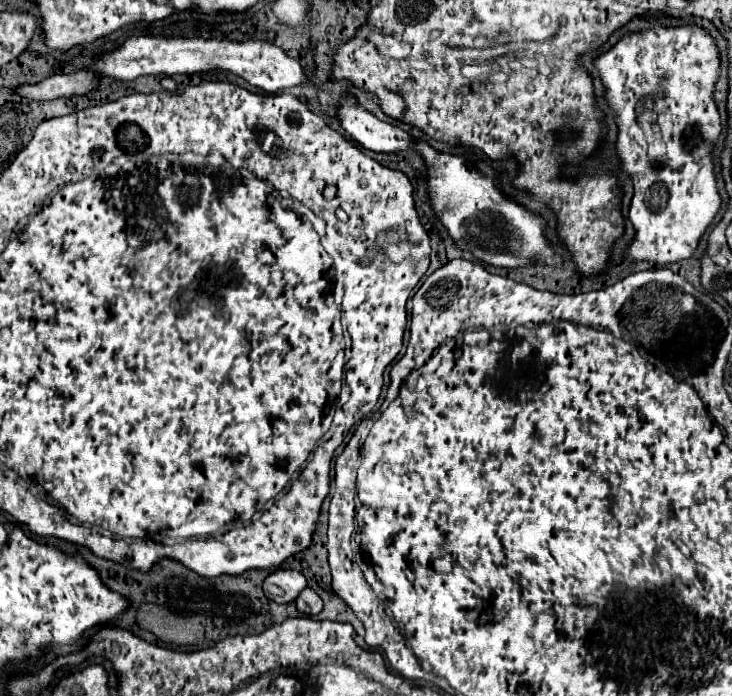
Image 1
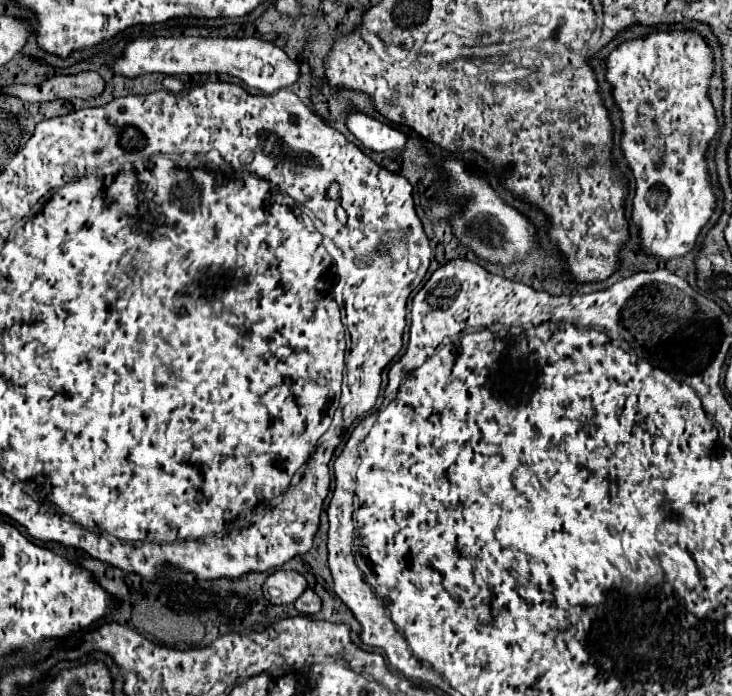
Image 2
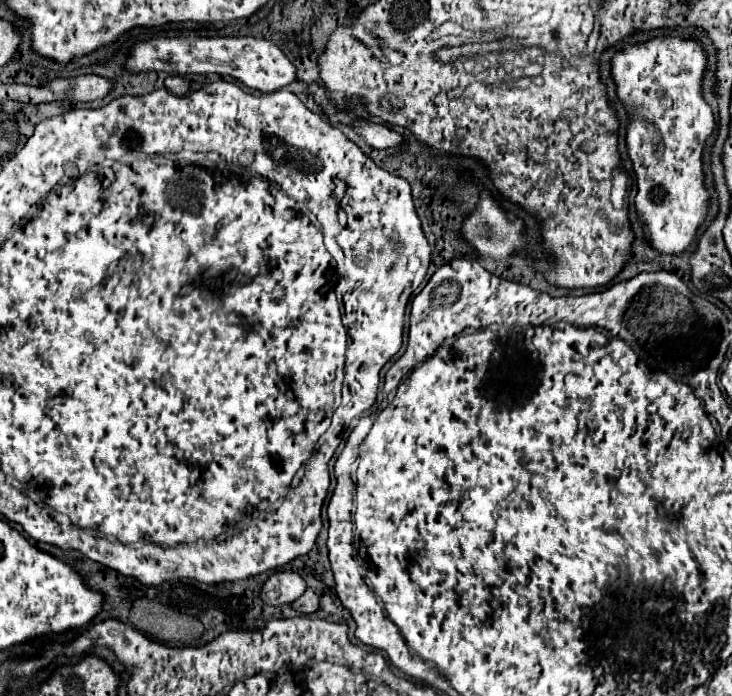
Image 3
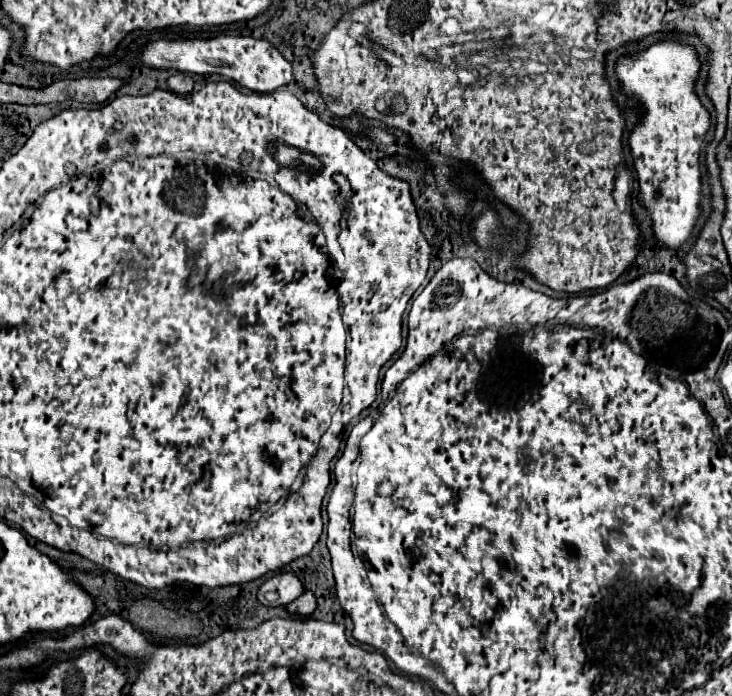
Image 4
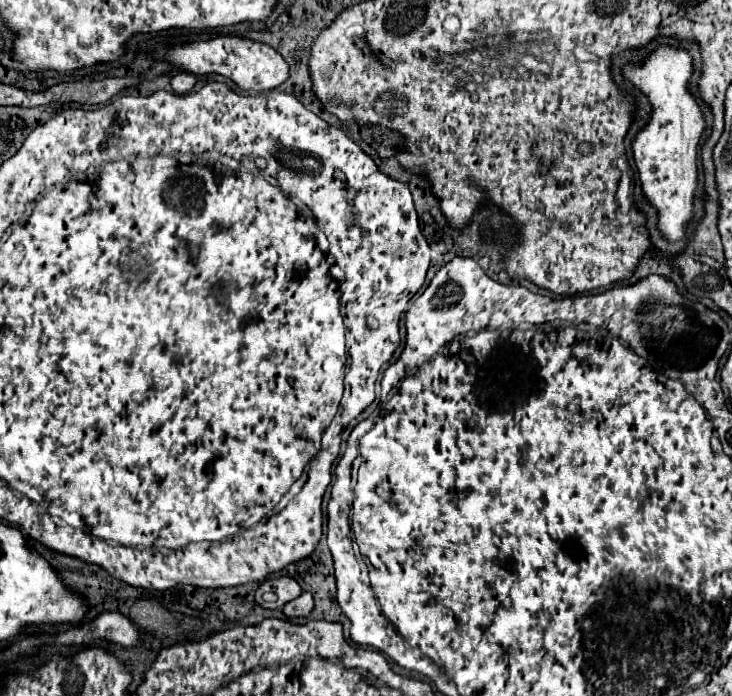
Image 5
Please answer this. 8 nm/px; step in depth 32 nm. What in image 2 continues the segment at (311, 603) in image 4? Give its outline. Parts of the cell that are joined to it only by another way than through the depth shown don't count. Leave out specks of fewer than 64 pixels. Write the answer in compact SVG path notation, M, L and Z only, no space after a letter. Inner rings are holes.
M306 588L304 594L294 602L294 608L300 614L316 614L322 608L322 602L320 602L320 598L310 588Z

